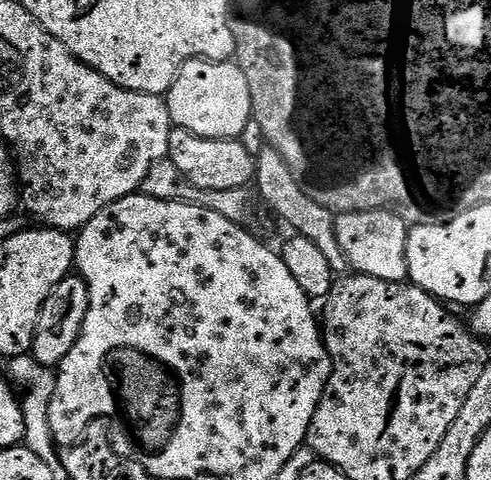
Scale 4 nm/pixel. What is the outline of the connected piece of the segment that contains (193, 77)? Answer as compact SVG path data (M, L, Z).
M189 60L178 71L164 99L174 128L183 128L193 136L204 138L239 139L254 111L248 78L244 78L237 63L225 60Z

